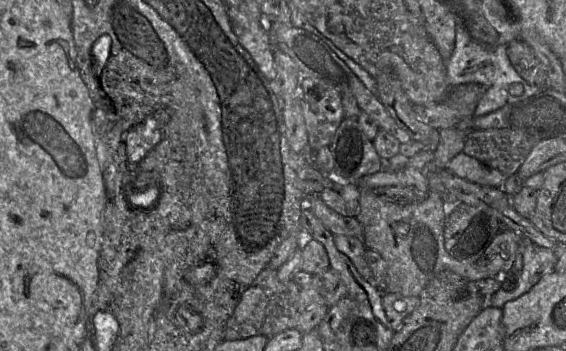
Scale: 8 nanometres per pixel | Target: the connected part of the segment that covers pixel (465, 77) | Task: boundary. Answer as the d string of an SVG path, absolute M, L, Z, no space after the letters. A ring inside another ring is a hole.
M461 22L457 23L455 31L455 48L446 62L447 81L450 87L466 83L478 83L486 87L487 90L476 107L475 116L489 114L508 103L523 100L538 92L538 87L529 84L514 69L507 56L505 45L488 47L477 42Z

